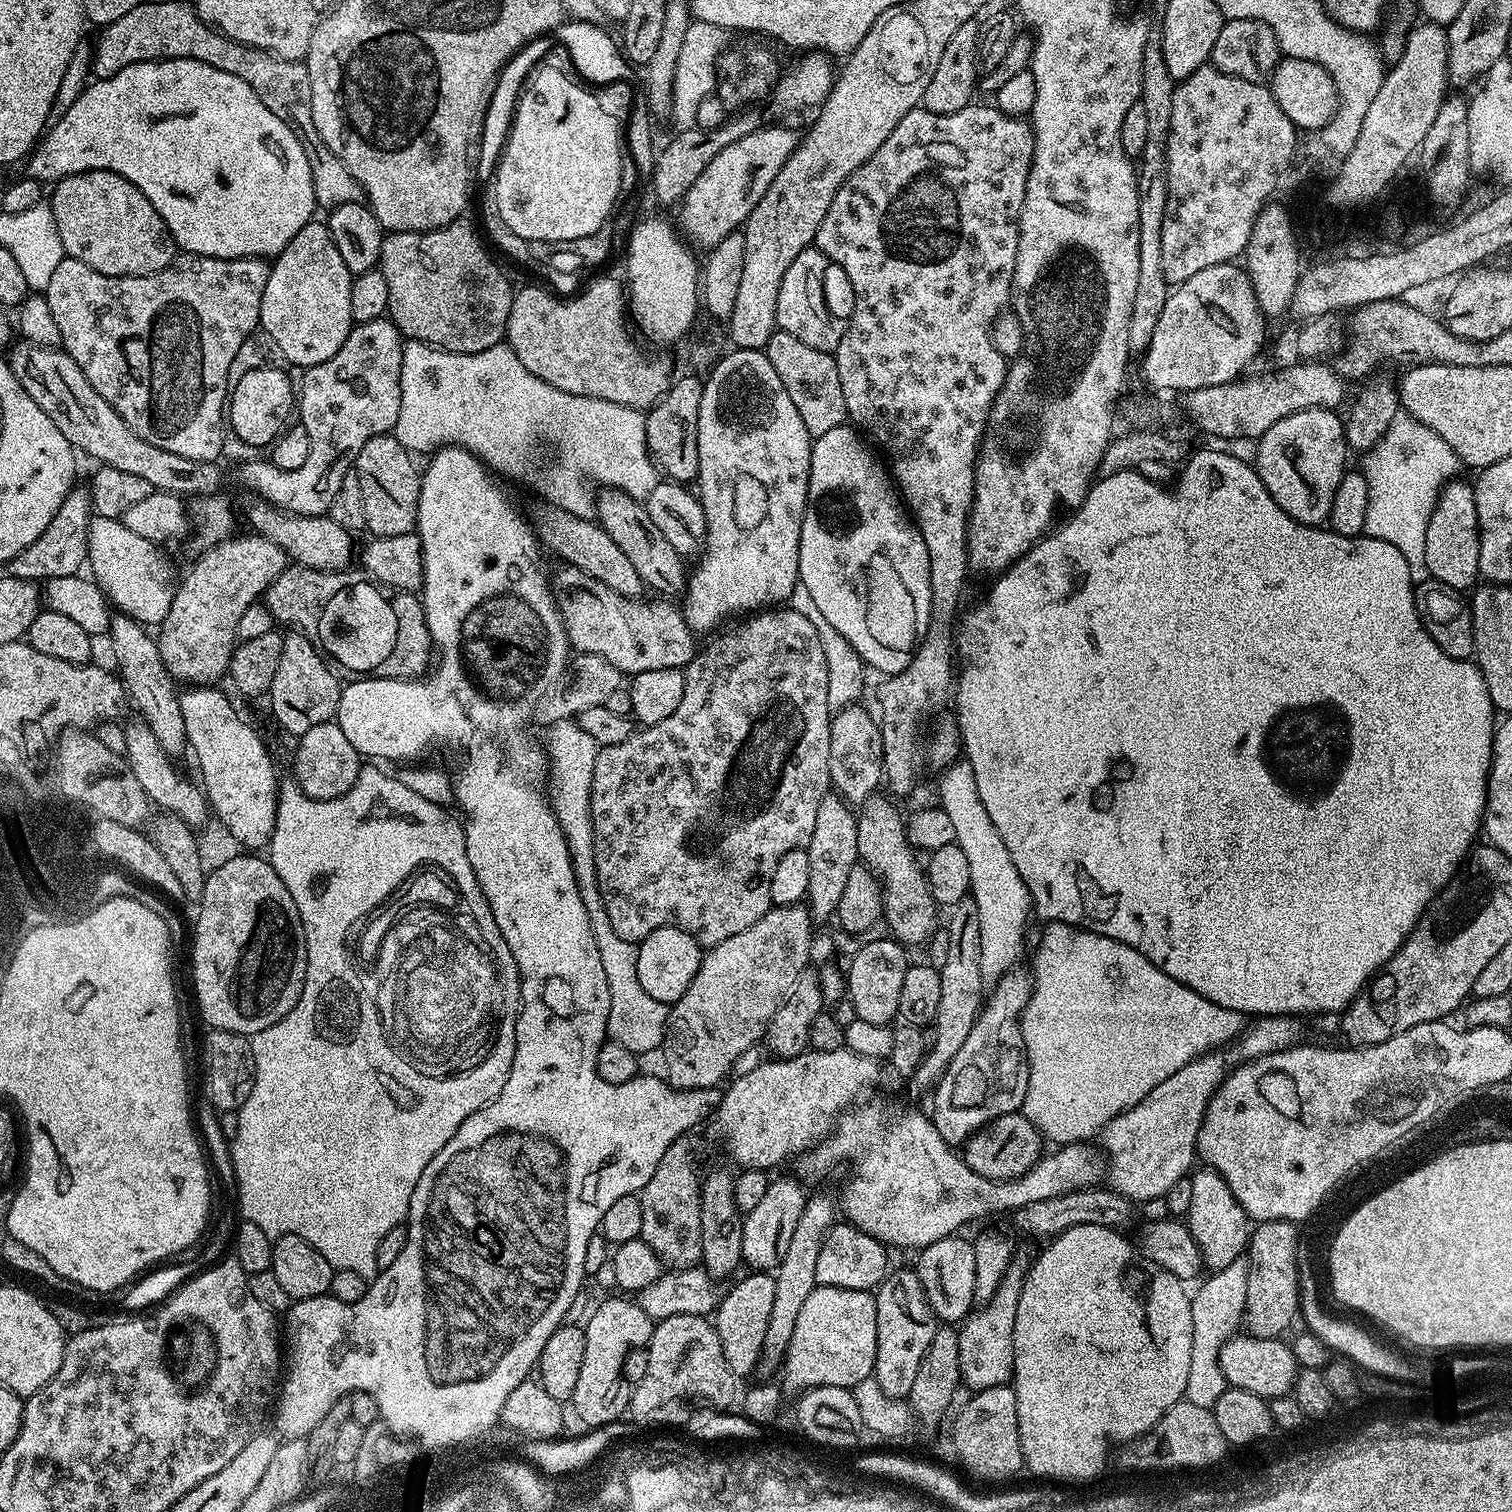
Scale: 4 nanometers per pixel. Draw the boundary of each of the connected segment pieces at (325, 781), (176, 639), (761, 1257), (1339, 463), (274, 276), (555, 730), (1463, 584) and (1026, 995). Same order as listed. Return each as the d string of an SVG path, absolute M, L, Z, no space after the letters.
M329 722L322 726L313 726L311 730L306 730L306 734L302 734L296 741L296 757L292 760L292 772L296 785L310 798L315 800L333 800L342 794L346 794L351 788L357 787L360 776L360 763L362 757L358 750L354 750L354 746L350 746L350 741L346 739L346 734L342 734L342 730L335 722Z
M247 534L248 536L233 535L227 540L220 541L219 544L211 545L204 553L200 561L189 570L188 573L183 573L182 579L176 585L176 593L170 605L169 613L166 618L158 625L158 643L160 646L160 653L162 654L162 662L166 666L166 670L172 675L172 679L184 686L212 686L217 682L216 680L225 679L228 667L232 661L232 652L236 649L238 643L236 638L236 631L238 630L238 618L242 618L246 606L257 603L267 592L268 588L274 582L274 578L278 578L278 574L282 574L284 569L289 567L290 561L284 551L274 542L267 540L265 536L257 536L255 534Z
M799 1179L776 1180L768 1185L766 1195L743 1217L742 1226L742 1260L752 1270L774 1270L780 1265L782 1254L786 1254L790 1237L802 1218L806 1199L805 1185Z
M1307 408L1290 414L1260 437L1254 467L1270 498L1299 524L1320 526L1327 521L1334 490L1342 482L1350 449L1344 437L1343 419L1330 408Z
M324 222L302 226L302 230L298 230L298 234L290 238L279 256L271 261L266 290L262 290L259 327L266 334L270 334L274 342L278 342L289 365L297 364L297 369L300 370L313 368L318 362L326 362L326 358L334 358L334 354L338 354L354 323L350 314L350 286L353 275L346 262L342 262L342 254L338 254L338 246L334 246L334 238Z
M558 720L547 729L546 755L549 759L548 797L552 812L556 816L562 834L568 843L570 858L574 866L574 874L578 882L578 894L582 894L582 906L586 906L586 915L590 918L590 930L594 930L594 942L598 942L598 958L602 958L602 970L606 970L606 986L610 990L610 1018L608 1019L607 1039L618 1042L618 1046L626 1046L626 1050L637 1054L652 1052L661 1047L666 1034L669 1005L658 1002L658 998L650 998L646 990L642 990L642 982L638 982L637 945L633 941L621 938L614 925L610 923L610 914L606 914L606 904L602 902L600 887L594 866L594 826L589 814L589 794L592 789L594 762L597 760L599 745L596 745L590 734L582 730L577 721Z
M1453 478L1444 485L1440 500L1434 506L1434 514L1430 514L1430 526L1426 526L1426 570L1431 579L1468 590L1481 579L1480 523L1475 487L1460 479Z
M1015 966L1000 975L991 985L974 1022L974 1030L962 1042L954 1062L936 1083L931 1093L932 1125L947 1144L963 1145L964 1141L985 1124L1024 1107L1028 1089L1028 1055L1020 1029L1020 1016L1032 997L1031 987L1024 984L1024 972Z

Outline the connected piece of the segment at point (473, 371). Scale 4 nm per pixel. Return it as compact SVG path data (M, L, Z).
M408 340L402 350L402 382L400 385L402 386L402 406L398 410L398 422L394 434L398 438L398 442L402 442L402 446L407 452L431 454L437 448L449 446L464 448L467 452L473 452L476 457L488 465L489 469L495 470L501 477L513 476L516 480L537 484L547 503L566 510L578 518L595 517L598 496L597 493L592 493L592 484L605 484L603 486L605 489L625 492L630 498L642 502L648 497L650 490L654 490L662 483L662 473L656 467L652 455L648 453L646 415L641 409L618 406L618 402L606 402L602 398L586 398L578 394L566 394L566 390L558 390L554 386L550 386L550 382L542 382L542 378L530 374L530 370L526 370L526 366L522 366L522 362L518 362L518 354L514 354L514 350L508 347L507 343L501 342L474 354L462 354L461 352L444 352L441 348L431 348L428 344L417 340Z

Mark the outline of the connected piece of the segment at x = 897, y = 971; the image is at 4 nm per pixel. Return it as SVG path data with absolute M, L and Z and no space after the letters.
M881 938L861 943L860 949L851 953L852 961L846 967L846 999L854 1004L857 1020L891 1025L899 1017L898 997L902 995L902 981L910 966L904 952L908 953L899 941Z

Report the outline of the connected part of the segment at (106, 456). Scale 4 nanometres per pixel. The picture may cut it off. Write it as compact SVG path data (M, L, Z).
M16 342L7 349L6 359L14 378L20 380L26 394L30 394L30 398L34 398L34 402L42 406L46 418L50 418L50 422L54 422L54 426L62 430L62 438L66 438L66 442L70 442L73 449L93 456L97 465L105 464L114 466L114 470L122 470L126 474L138 474L138 478L146 478L146 482L150 482L155 491L175 492L181 498L199 498L221 491L219 463L182 458L182 454L170 454L170 450L162 450L138 438L138 434L134 434L134 430L130 430L128 423L116 413L114 406L110 406L110 402L106 402L106 398L102 398L102 394L98 394L98 390L90 386L86 374L82 374L82 366L78 366L78 362L74 362L74 358L70 358L68 352L60 348L43 348L33 344L25 346Z

